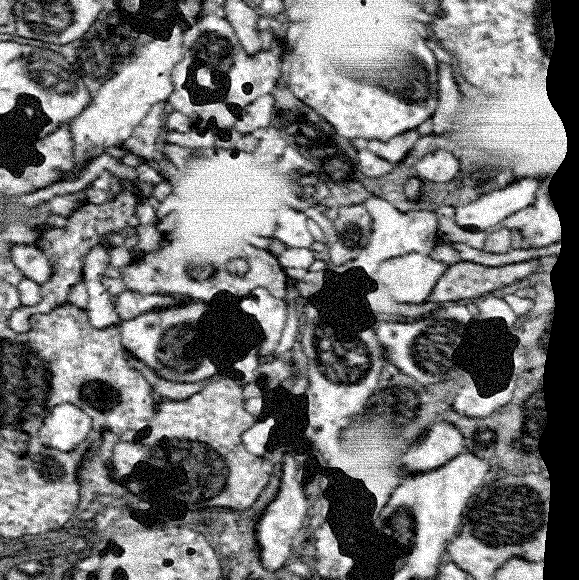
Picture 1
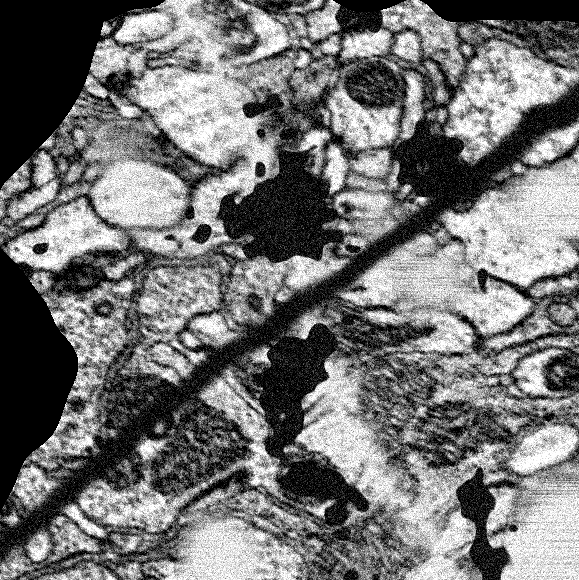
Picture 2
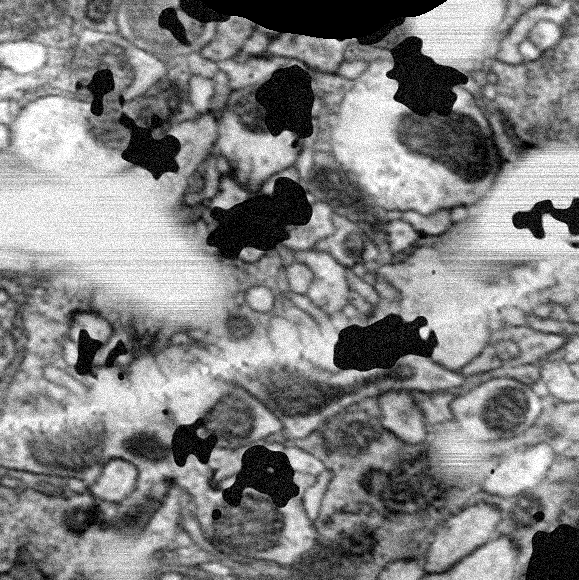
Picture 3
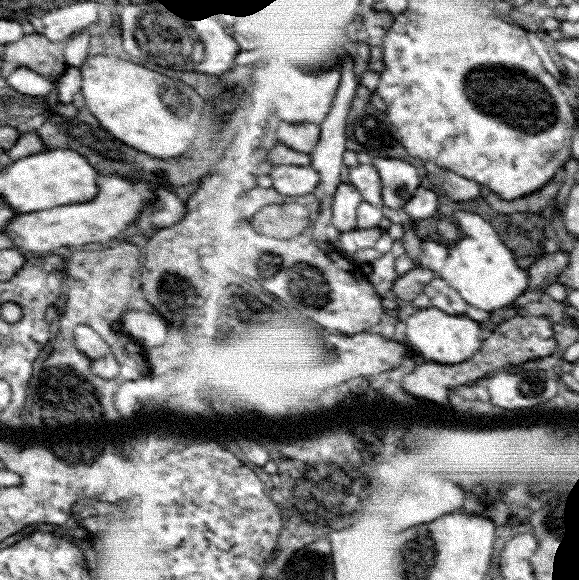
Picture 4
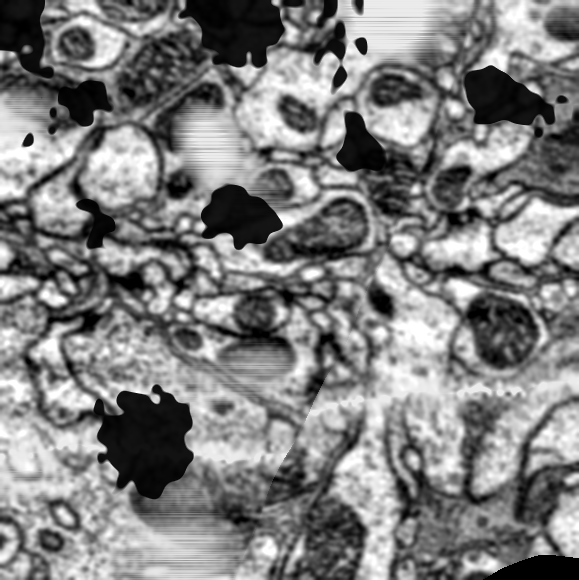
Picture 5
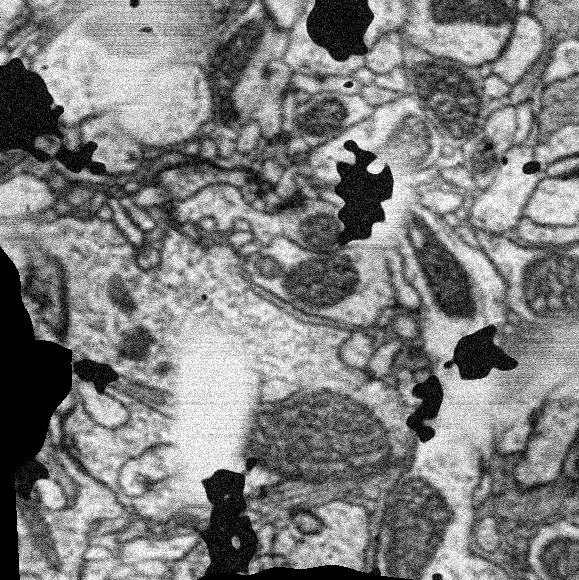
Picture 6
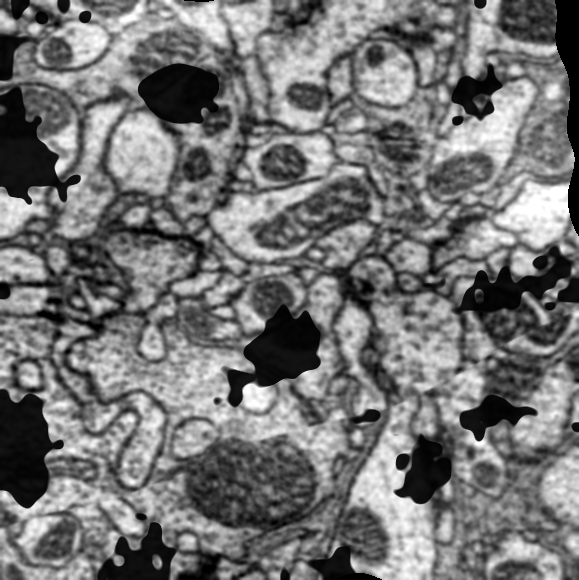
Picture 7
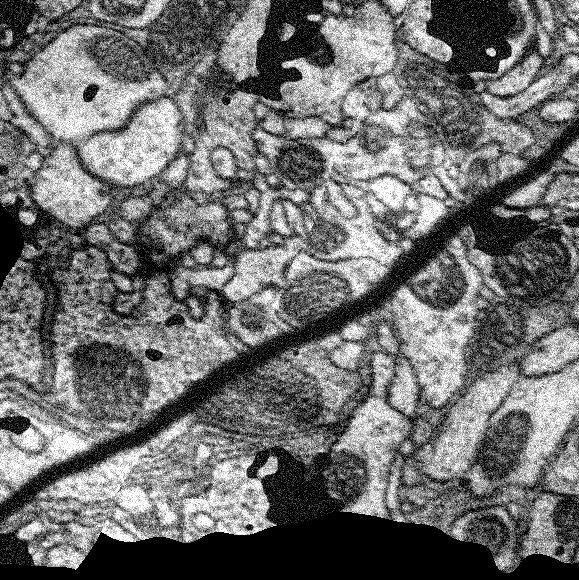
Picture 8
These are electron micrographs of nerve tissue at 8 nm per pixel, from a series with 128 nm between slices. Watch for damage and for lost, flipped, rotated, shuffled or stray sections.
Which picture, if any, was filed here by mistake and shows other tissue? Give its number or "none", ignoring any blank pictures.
none

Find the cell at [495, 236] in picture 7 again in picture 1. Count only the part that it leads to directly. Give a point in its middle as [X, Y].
[395, 234]

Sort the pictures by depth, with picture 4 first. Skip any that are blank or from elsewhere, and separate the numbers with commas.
4, 2, 3, 1, 8, 6, 5, 7

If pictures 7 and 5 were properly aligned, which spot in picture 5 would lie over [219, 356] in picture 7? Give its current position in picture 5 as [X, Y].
[192, 370]

